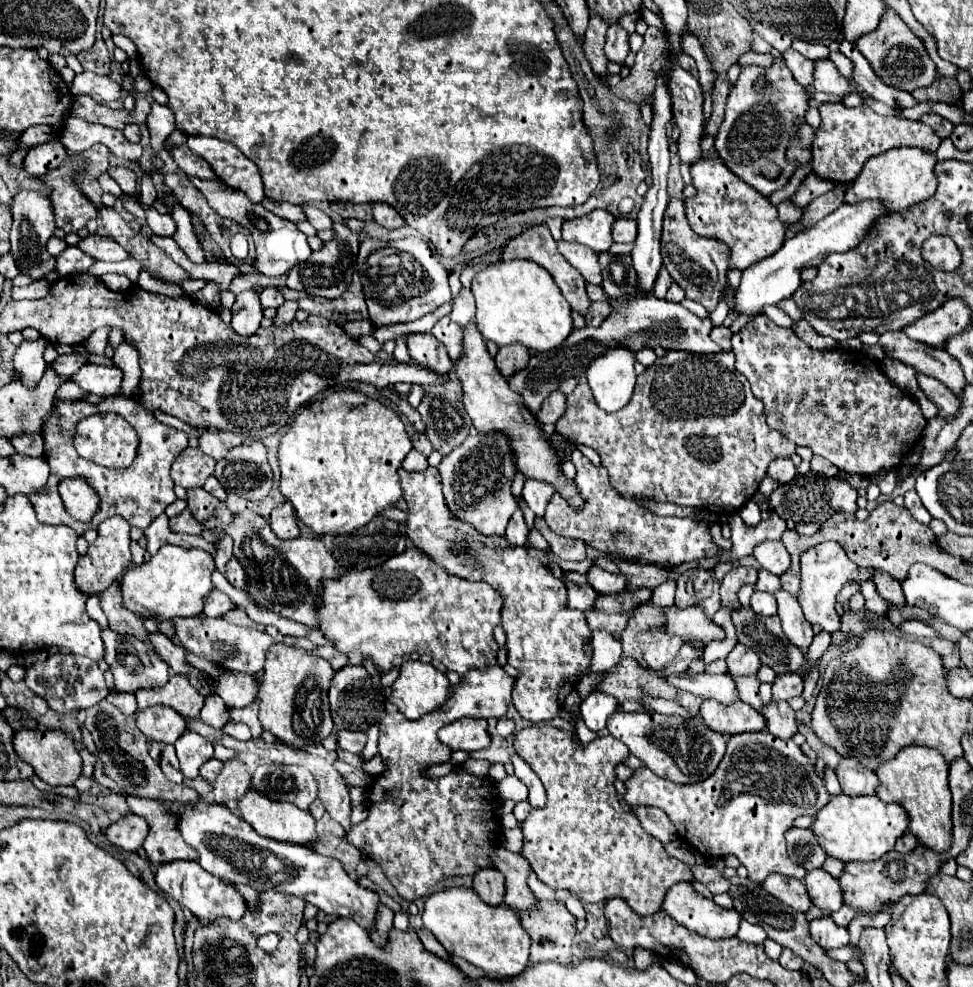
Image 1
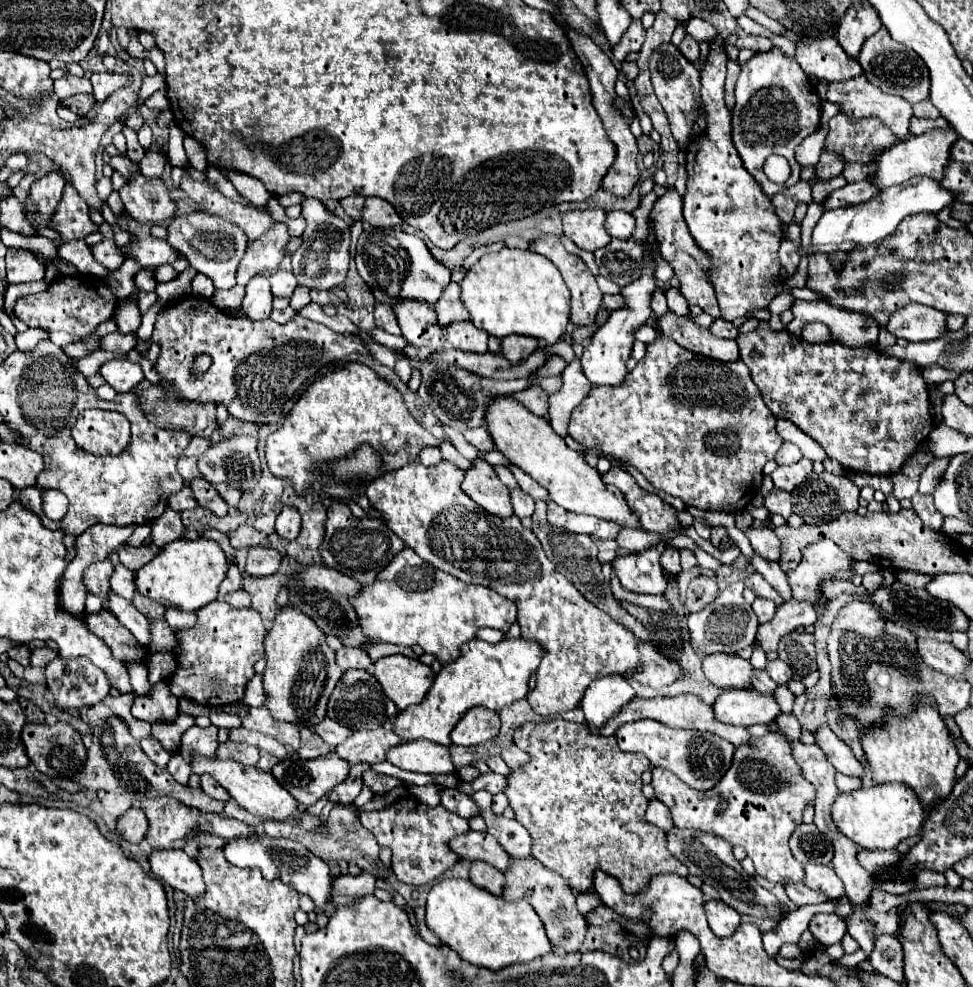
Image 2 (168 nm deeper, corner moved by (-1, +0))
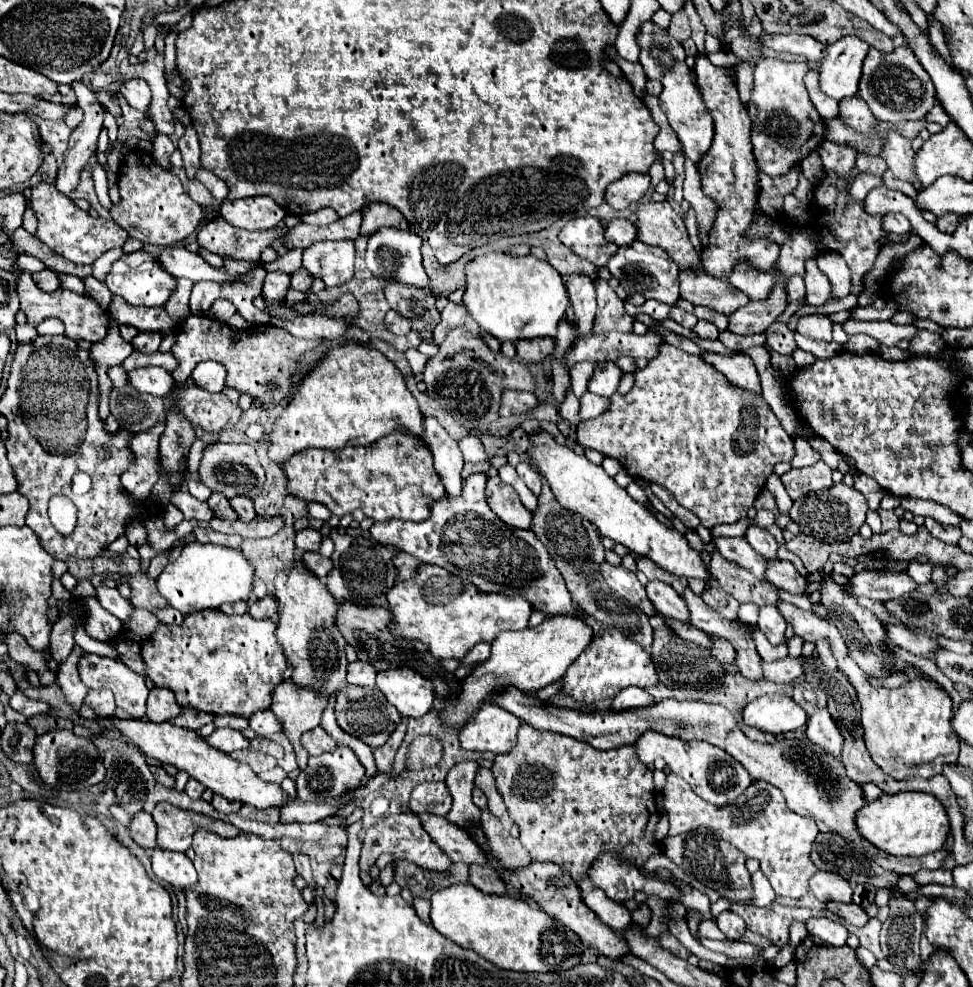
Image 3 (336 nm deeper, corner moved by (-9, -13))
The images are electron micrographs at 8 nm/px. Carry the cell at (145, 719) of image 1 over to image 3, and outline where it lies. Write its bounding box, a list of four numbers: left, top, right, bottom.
[141,609,287,723]

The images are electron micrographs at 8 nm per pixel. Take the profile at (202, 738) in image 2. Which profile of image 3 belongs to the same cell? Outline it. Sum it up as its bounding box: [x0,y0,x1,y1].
[205,727,249,753]

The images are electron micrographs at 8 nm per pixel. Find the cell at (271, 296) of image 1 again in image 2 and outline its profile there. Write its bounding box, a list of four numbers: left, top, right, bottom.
[271,270,297,298]

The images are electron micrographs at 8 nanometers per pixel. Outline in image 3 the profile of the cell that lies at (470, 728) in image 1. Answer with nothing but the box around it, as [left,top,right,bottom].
[459,703,521,755]

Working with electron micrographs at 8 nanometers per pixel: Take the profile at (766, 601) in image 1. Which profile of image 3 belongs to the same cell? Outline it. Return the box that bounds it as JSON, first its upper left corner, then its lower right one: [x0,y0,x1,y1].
[757,605,785,645]

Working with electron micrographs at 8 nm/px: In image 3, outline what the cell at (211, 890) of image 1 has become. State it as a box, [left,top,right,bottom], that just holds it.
[151,849,197,889]

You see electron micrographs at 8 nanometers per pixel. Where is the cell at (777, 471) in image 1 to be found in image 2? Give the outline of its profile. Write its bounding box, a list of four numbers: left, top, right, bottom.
[775,442,803,464]

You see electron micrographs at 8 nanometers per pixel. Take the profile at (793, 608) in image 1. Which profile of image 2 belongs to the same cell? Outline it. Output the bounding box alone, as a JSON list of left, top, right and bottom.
[751,554,791,600]

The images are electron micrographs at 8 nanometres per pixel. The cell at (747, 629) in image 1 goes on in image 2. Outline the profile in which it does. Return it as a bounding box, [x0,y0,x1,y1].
[779,632,817,676]

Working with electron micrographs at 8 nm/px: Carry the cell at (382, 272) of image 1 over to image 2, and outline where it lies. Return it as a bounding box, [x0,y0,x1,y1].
[355,228,451,306]

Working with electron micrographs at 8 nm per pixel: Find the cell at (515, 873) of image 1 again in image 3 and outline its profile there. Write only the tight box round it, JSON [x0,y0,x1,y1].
[419,813,487,865]

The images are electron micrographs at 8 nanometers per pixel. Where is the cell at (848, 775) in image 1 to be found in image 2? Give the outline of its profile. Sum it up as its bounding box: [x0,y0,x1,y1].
[813,724,865,778]

